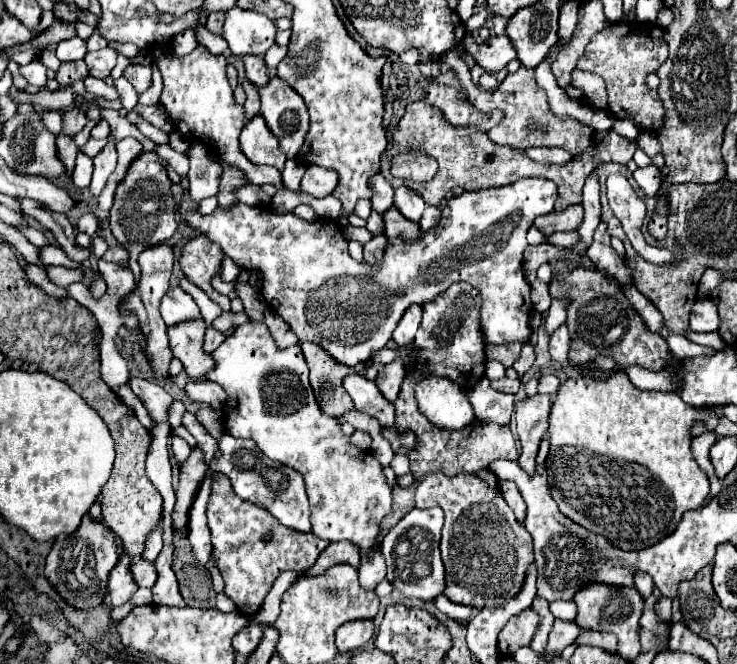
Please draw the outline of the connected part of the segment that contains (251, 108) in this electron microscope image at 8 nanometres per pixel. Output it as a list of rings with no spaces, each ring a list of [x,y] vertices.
[[[244,81],[244,91],[248,95],[246,103],[244,103],[244,109],[246,109],[246,121],[250,121],[254,115],[258,115],[260,111],[260,97],[258,97],[258,89],[250,83],[250,81]]]

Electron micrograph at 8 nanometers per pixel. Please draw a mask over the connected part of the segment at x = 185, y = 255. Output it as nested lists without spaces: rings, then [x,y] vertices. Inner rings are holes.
[[[198,235],[184,245],[180,255],[180,267],[186,279],[198,285],[216,305],[220,305],[222,311],[230,311],[230,299],[226,295],[220,295],[210,283],[212,277],[218,275],[222,259],[222,249],[218,249],[218,245],[214,245],[212,241],[206,241],[206,237]]]

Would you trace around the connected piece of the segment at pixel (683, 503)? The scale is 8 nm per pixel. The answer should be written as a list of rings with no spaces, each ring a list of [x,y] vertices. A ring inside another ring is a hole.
[[[616,371],[610,377],[606,377],[606,381],[598,381],[594,377],[570,377],[562,383],[560,391],[554,397],[554,405],[550,411],[550,455],[546,459],[546,475],[548,475],[548,487],[550,493],[554,497],[554,501],[558,503],[560,511],[572,519],[574,523],[586,527],[592,533],[598,533],[602,537],[606,537],[610,543],[614,543],[614,547],[624,549],[624,551],[634,551],[634,549],[646,549],[658,541],[662,541],[662,537],[668,537],[670,533],[674,533],[674,529],[678,527],[678,521],[682,519],[682,513],[690,511],[690,509],[698,509],[704,505],[706,495],[710,493],[710,483],[706,473],[698,467],[698,463],[692,457],[690,451],[690,443],[692,443],[692,425],[694,423],[704,423],[706,431],[714,431],[720,423],[720,419],[716,417],[714,409],[694,409],[684,405],[684,401],[678,397],[678,393],[666,393],[666,391],[640,391],[636,389],[628,375],[624,371]]]

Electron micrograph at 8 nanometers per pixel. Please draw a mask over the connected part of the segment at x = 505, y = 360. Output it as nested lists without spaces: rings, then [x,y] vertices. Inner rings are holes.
[[[512,343],[512,345],[490,345],[486,349],[486,357],[500,361],[504,367],[512,367],[514,361],[520,357],[520,345]]]

